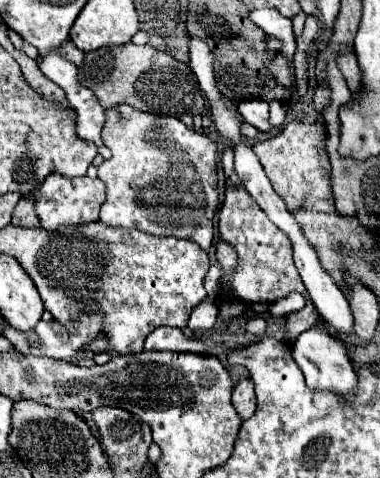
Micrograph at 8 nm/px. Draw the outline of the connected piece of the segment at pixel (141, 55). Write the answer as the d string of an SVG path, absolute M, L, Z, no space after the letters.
M134 42L122 44L122 46L106 46L106 48L98 48L98 50L90 50L84 58L84 68L78 74L80 82L88 88L94 90L94 94L98 96L98 100L102 102L104 108L110 106L118 106L118 104L130 104L142 112L150 112L150 114L162 114L162 116L172 116L182 120L188 128L192 126L194 116L202 114L204 110L204 94L198 90L198 82L194 78L194 72L190 70L188 64L176 60L174 56L170 56L168 52L160 52L150 44L138 46Z

